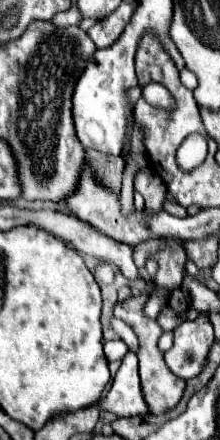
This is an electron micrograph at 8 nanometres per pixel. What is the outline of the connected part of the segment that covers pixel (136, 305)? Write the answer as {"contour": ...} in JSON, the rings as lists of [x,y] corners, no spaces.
{"contour":[[[143,293],[139,297],[129,297],[127,301],[117,303],[115,305],[115,317],[119,317],[121,321],[125,321],[135,331],[135,335],[139,339],[139,353],[137,353],[137,357],[139,357],[139,375],[141,375],[143,395],[145,395],[145,401],[149,405],[149,413],[159,415],[159,413],[165,413],[165,411],[173,409],[179,403],[179,399],[181,399],[181,395],[185,391],[185,381],[181,381],[177,375],[173,375],[169,371],[169,367],[163,361],[163,353],[157,349],[157,341],[159,341],[159,337],[161,337],[163,331],[157,325],[157,321],[147,319],[143,315],[147,299],[148,294]]]}

